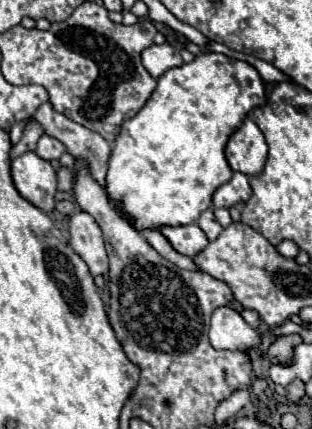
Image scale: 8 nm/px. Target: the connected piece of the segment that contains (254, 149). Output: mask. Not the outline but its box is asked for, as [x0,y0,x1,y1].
[225,117,267,175]

